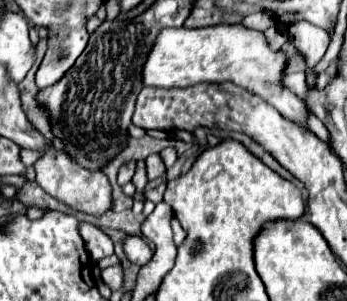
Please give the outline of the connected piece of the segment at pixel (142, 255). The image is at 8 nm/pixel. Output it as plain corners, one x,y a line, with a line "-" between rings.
127,235
123,239
123,251
125,257
135,265
145,265
153,255
153,251
149,249
147,241
141,235

